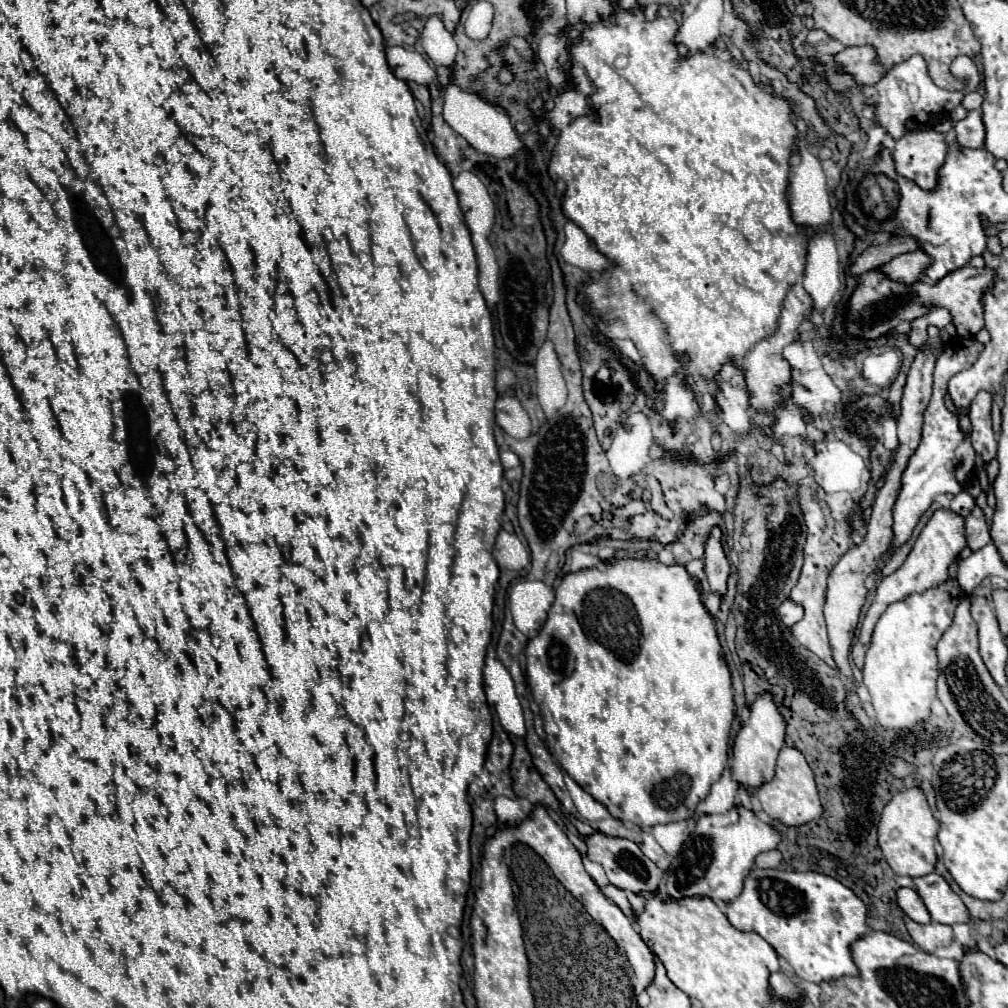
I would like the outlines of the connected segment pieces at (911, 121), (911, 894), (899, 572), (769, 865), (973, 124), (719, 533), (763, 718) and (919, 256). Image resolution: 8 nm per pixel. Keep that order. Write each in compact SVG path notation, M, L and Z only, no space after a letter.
M912 55L908 61L890 67L884 73L884 77L874 85L874 89L876 89L874 121L878 125L882 125L888 131L888 135L892 135L894 139L900 139L908 131L930 129L932 123L934 123L934 117L946 117L954 107L960 105L960 99L966 93L976 91L976 87L980 83L980 73L978 73L976 65L972 63L972 59L966 57L966 55L962 55L962 57L956 59L954 75L956 75L956 79L966 81L966 85L964 85L962 91L946 91L946 89L936 87L932 83L932 79L928 77L926 63L924 63L924 59L920 55Z
M900 887L898 889L898 905L916 923L930 923L930 913L928 913L928 909L924 907L922 899L916 895L914 889Z
M936 509L934 515L930 517L930 521L926 523L926 527L922 529L922 533L918 535L910 555L906 557L906 561L902 563L902 567L898 567L892 575L882 577L882 581L878 583L876 589L876 597L862 621L862 629L860 629L860 637L858 643L854 643L852 647L852 659L856 663L858 669L862 669L864 665L864 653L870 647L870 637L872 637L872 629L878 621L878 617L886 611L886 607L894 601L904 599L910 593L922 593L930 587L936 587L938 583L942 583L944 579L948 579L948 565L950 561L966 547L966 537L964 537L964 517L952 509Z
M772 849L772 851L766 851L766 853L760 853L756 857L756 865L762 867L762 869L776 869L782 861L782 853L778 849Z
M970 111L964 119L954 121L954 133L962 147L978 149L984 145L984 123L980 111Z
M712 527L704 553L704 565L706 565L710 589L720 595L726 593L726 579L730 573L730 561L726 557L722 541L724 541L724 531L720 527Z
M764 691L752 703L750 717L748 717L746 725L736 735L734 751L732 751L734 779L748 789L760 787L760 783L766 783L768 779L772 779L774 767L776 767L776 757L778 757L780 747L784 745L784 737L786 737L786 719L778 711L774 695L770 691Z
M918 249L918 251L904 253L904 255L898 255L898 257L890 259L882 267L878 267L878 271L884 273L892 281L914 283L916 279L920 279L920 275L922 275L922 271L928 263L930 263L930 257L924 251Z

